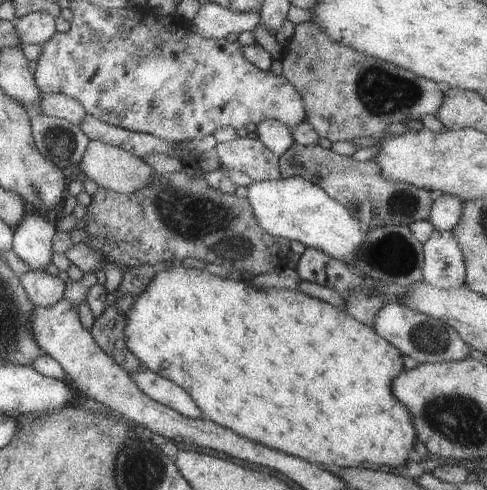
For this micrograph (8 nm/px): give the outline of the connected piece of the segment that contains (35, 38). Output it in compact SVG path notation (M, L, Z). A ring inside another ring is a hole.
M37 11L12 20L24 45L44 45L57 34L55 16Z

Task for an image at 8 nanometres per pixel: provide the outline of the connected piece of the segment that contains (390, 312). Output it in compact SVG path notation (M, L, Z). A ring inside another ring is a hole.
M391 302L381 306L371 322L371 328L403 356L410 356L419 364L453 362L469 357L470 348L459 338L456 330L436 318L407 308L401 302Z

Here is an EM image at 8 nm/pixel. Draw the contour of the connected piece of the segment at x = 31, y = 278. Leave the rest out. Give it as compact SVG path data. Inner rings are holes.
M30 270L20 274L19 278L21 278L27 294L37 306L53 308L65 297L66 282L63 282L57 275L53 276L46 271Z

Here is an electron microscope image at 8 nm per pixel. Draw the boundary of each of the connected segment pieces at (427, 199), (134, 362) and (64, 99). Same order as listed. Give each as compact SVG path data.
M294 143L278 156L277 165L280 178L301 176L311 180L323 189L329 198L347 208L351 218L355 218L361 230L371 230L382 225L405 225L417 220L426 220L429 216L432 192L427 192L403 182L391 182L381 176L373 160L355 161L351 157L338 155L318 144L303 146Z
M114 303L104 307L101 314L94 318L90 328L91 336L107 356L110 356L124 371L137 372L142 366L141 361L127 348L123 326L126 317L122 315Z
M67 94L44 95L38 109L51 117L67 119L77 125L83 124L83 120L87 118L85 106Z

